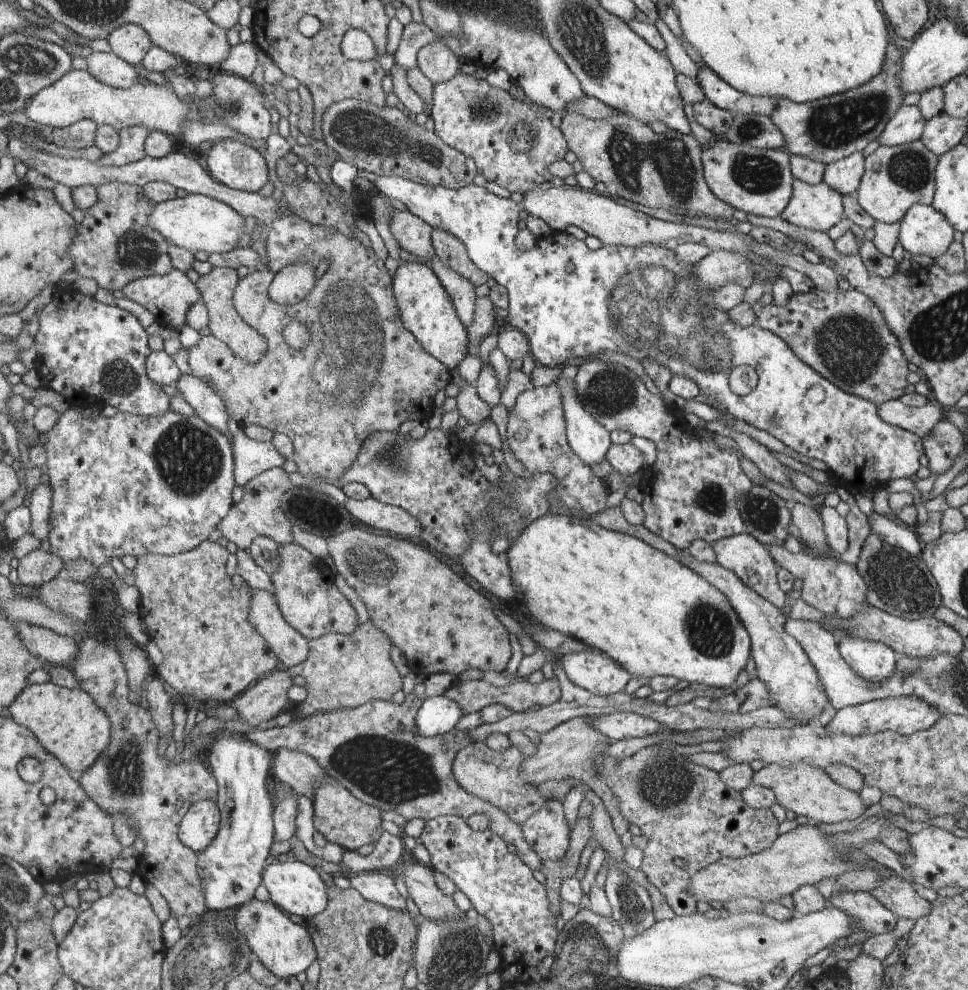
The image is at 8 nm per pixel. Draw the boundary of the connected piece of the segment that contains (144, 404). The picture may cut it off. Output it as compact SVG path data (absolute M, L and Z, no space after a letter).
M74 294L70 300L54 300L36 312L39 318L39 331L36 342L37 363L42 388L53 389L71 404L77 405L86 398L92 402L102 402L114 406L118 411L143 417L162 416L171 407L170 397L162 386L148 380L144 362L151 353L148 348L148 334L140 321L127 310L117 305L107 305L94 299L94 296Z

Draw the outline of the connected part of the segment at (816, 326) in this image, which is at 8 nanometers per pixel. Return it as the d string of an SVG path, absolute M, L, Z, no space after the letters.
M847 286L840 290L834 288L830 292L815 288L806 293L793 293L790 300L782 306L774 302L764 305L760 301L756 301L752 306L756 313L754 325L777 333L802 362L844 392L877 405L890 399L899 399L904 394L904 387L908 383L906 376L910 372L909 361L901 350L898 337L889 329L882 311L864 293Z

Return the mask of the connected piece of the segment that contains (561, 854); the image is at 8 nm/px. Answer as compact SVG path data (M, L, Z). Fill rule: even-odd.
M546 801L546 806L540 812L535 812L521 827L525 839L540 858L565 859L571 828L560 801Z

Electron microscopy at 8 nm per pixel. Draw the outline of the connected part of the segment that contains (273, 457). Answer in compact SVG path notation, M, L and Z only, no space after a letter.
M228 421L229 435L233 440L234 456L237 461L237 481L244 486L251 478L265 470L282 467L286 459L278 452L274 443L250 439L239 423Z

